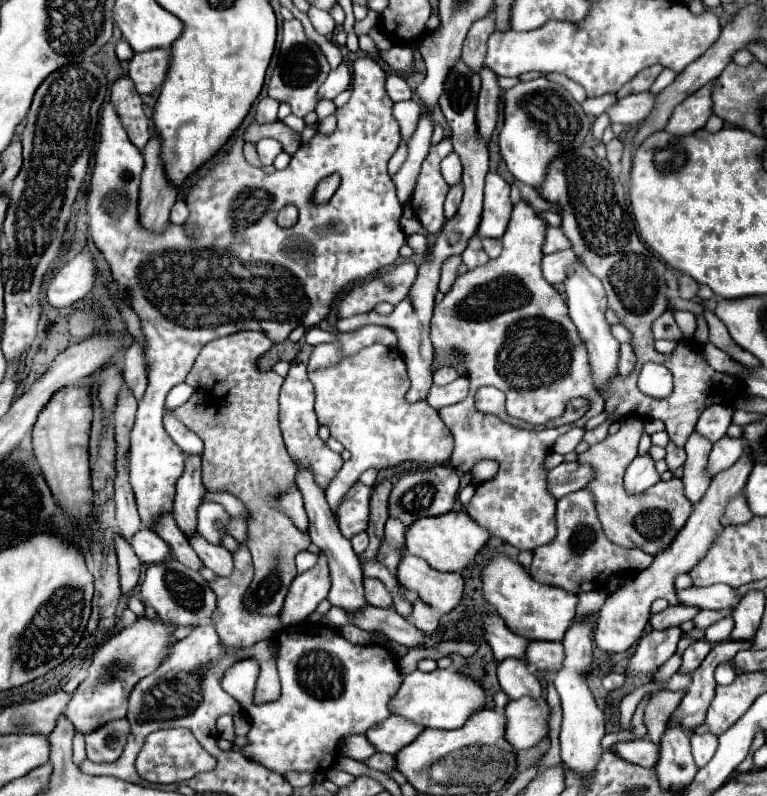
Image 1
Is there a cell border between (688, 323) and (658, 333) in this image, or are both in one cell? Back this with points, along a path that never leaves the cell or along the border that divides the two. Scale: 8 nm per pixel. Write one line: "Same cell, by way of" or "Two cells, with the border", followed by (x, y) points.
Two cells, with the border (674, 310), (675, 319), (676, 322), (679, 324), (679, 327), (681, 328), (682, 334)

